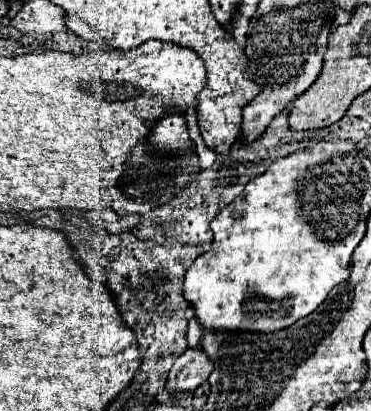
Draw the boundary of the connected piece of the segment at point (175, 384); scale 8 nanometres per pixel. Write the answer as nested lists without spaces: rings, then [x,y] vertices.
[[[188,349],[174,361],[164,389],[170,395],[194,393],[208,379],[212,369],[214,363],[206,357],[202,349]]]

